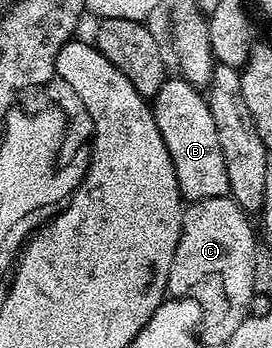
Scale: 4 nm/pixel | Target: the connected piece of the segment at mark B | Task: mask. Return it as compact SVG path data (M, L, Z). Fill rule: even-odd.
M168 78L153 97L153 111L184 201L228 195L231 187L229 174L225 174L225 154L221 150L221 138L217 138L213 114L209 114L206 95L182 78Z

